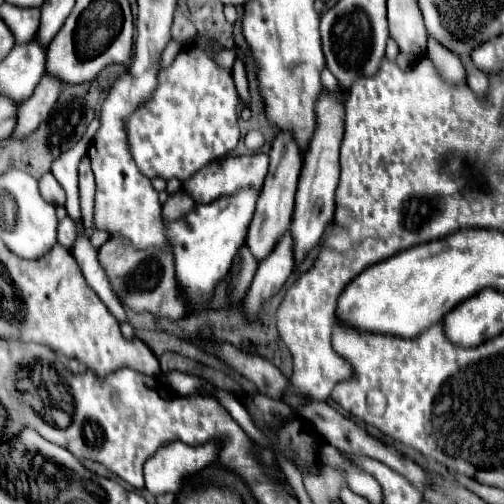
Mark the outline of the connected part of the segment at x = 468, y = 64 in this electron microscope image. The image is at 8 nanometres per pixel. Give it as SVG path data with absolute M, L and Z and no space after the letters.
M459 54L459 60L461 60L461 62L463 62L463 66L465 66L467 86L469 86L471 90L475 90L475 92L477 92L477 96L485 96L485 92L487 92L487 88L489 88L487 74L485 74L485 72L481 72L479 68L475 68L475 66L473 66L473 62L471 62L471 58L469 58L467 54Z

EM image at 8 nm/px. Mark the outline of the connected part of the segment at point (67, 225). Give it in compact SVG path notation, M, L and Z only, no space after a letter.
M63 218L57 228L57 242L65 248L71 248L71 240L75 240L75 226L71 218Z

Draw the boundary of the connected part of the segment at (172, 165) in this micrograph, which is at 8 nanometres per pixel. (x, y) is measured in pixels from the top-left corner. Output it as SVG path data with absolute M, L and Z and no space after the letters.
M209 40L201 46L193 44L183 48L173 64L159 72L157 76L157 90L153 90L151 98L145 102L145 106L139 106L129 118L127 118L127 144L129 152L139 166L139 170L147 178L179 178L181 182L191 178L195 170L203 168L211 160L225 158L239 142L239 116L237 116L237 102L239 94L235 90L235 82L229 70L223 70L213 56L209 54L209 46L215 50L223 48L219 42Z

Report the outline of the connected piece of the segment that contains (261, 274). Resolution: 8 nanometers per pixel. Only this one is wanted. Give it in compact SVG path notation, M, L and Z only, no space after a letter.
M285 232L279 238L279 242L275 244L273 252L263 262L259 262L257 274L255 274L253 284L249 288L249 294L243 302L249 320L255 320L259 306L285 284L285 280L293 272L293 266L295 266L293 238L289 232Z

